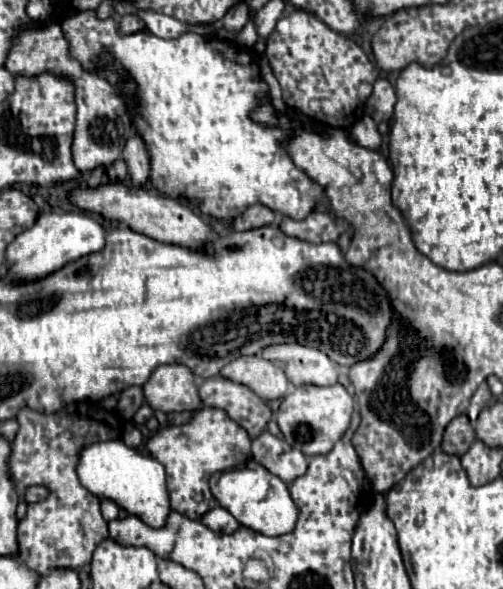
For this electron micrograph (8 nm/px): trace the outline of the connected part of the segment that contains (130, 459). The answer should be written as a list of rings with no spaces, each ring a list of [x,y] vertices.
[[[122,439],[84,445],[78,453],[76,473],[80,483],[98,499],[114,501],[128,515],[136,515],[154,529],[166,525],[166,517],[170,515],[172,509],[170,509],[170,493],[166,487],[164,465],[160,465],[148,455],[142,455],[136,449],[130,449]]]

